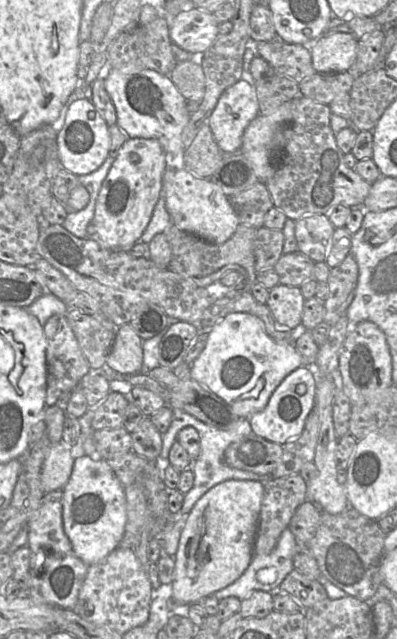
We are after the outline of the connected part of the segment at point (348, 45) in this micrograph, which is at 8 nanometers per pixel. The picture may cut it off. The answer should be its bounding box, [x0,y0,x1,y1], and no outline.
[309,33,357,74]

